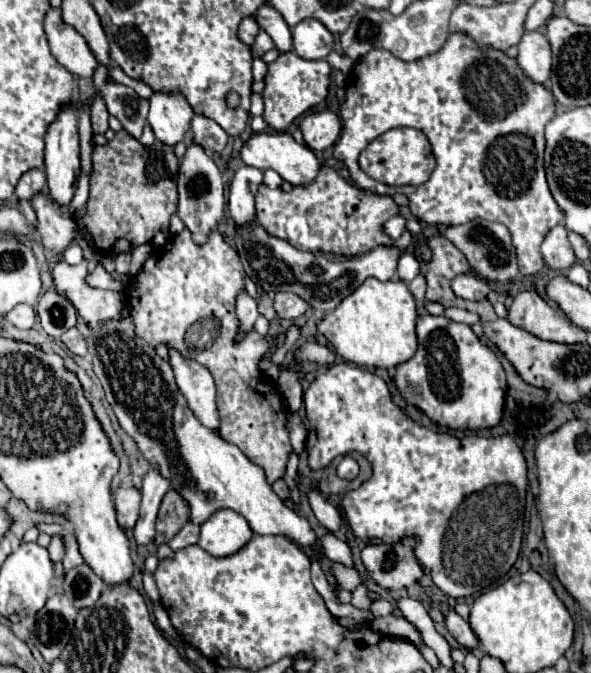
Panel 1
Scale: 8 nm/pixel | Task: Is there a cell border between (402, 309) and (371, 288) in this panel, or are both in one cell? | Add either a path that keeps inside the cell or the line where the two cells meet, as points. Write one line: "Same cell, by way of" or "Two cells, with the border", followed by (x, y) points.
Same cell, by way of (384, 300)

